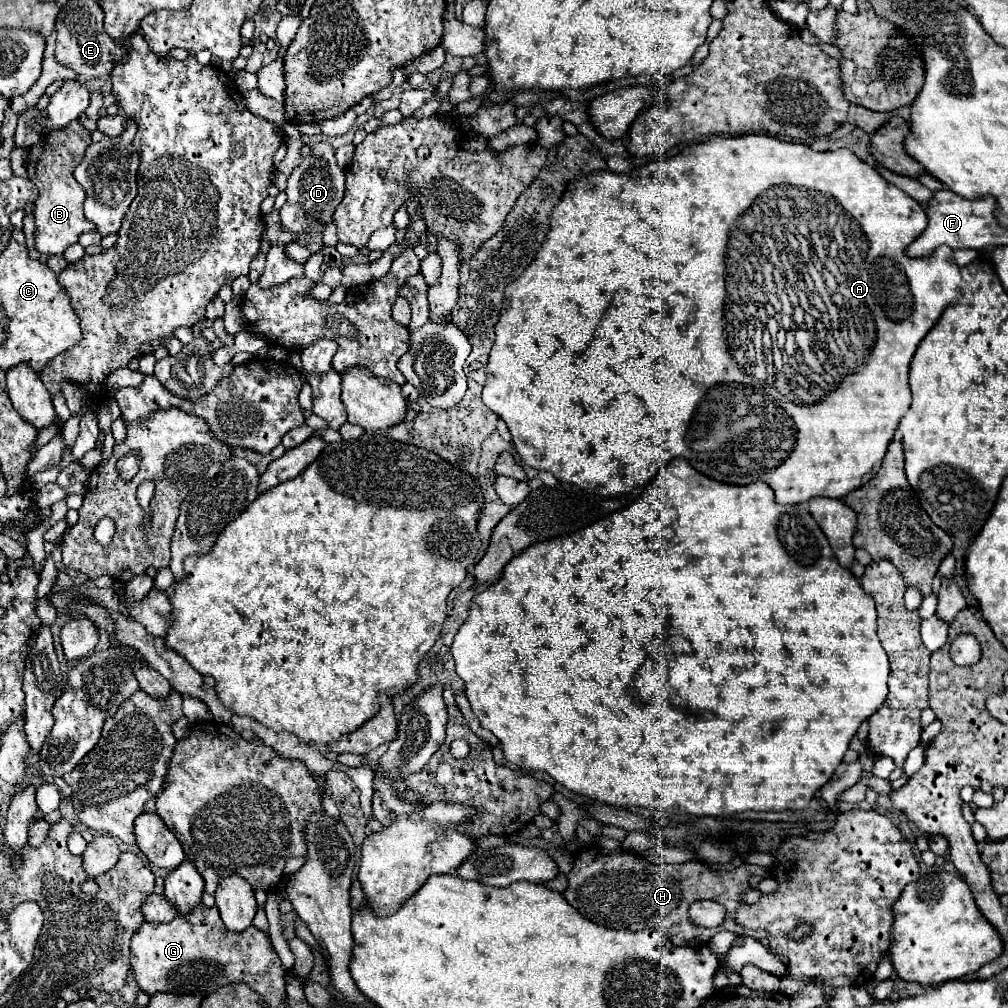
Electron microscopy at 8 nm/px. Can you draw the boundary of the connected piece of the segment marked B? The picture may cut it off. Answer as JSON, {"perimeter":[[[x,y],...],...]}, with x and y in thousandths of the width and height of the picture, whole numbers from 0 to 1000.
{"perimeter":[[[71,120],[65,128],[52,130],[50,134],[44,136],[44,142],[38,142],[28,150],[28,176],[38,186],[40,191],[34,203],[34,215],[36,215],[34,241],[36,247],[44,253],[62,253],[63,247],[75,241],[81,231],[95,227],[83,215],[81,209],[85,191],[71,176],[71,170],[81,160],[83,148],[87,144],[89,144],[89,130],[83,128],[77,120]]]}

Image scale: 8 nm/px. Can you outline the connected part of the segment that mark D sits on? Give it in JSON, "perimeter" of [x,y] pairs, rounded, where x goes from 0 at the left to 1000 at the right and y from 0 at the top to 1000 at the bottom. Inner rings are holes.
{"perimeter":[[[317,140],[310,144],[310,152],[300,158],[300,162],[290,170],[284,182],[284,201],[278,207],[280,223],[296,233],[296,241],[306,245],[310,251],[317,249],[319,243],[319,227],[329,219],[333,205],[341,195],[341,170],[333,164],[331,146],[325,140]]]}

